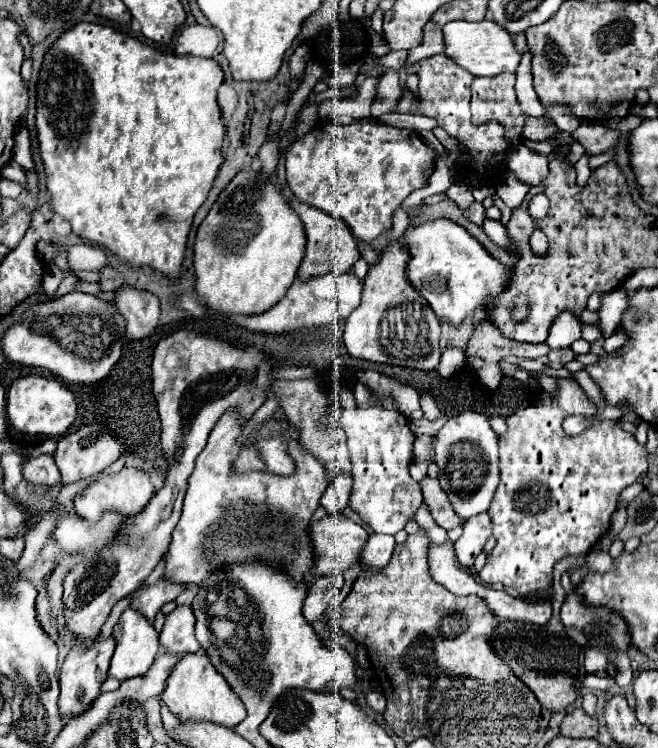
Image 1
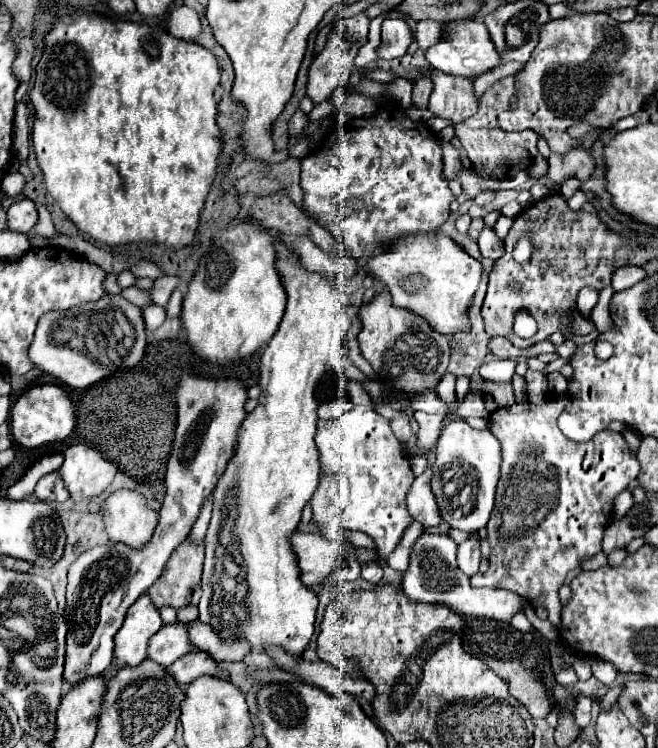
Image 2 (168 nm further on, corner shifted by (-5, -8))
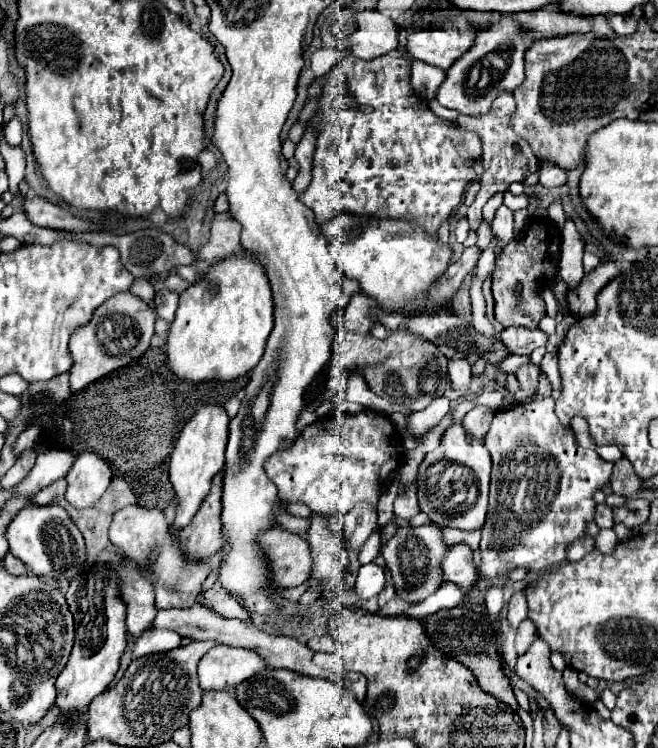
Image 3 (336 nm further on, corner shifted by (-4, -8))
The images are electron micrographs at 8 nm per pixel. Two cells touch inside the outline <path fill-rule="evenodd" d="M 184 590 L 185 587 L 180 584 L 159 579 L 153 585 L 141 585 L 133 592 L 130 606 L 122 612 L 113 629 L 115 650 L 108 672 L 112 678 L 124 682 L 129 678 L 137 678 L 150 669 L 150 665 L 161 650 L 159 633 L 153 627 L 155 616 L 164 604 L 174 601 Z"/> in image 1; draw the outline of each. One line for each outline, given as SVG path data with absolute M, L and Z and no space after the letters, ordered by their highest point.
M159 579L151 586L141 585L138 590L135 590L129 607L138 612L147 622L153 623L160 608L174 601L184 590L185 587L180 584Z
M127 607L114 626L115 650L108 674L120 682L137 678L150 669L161 650L153 623Z

